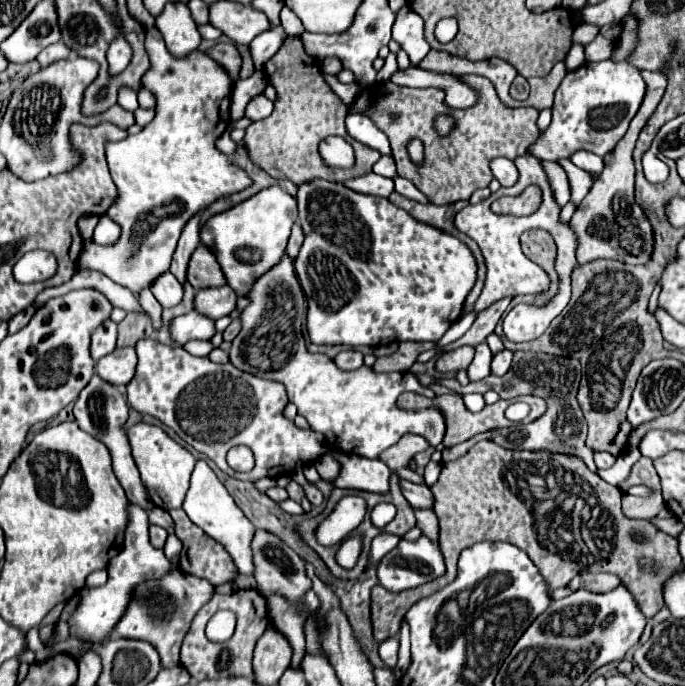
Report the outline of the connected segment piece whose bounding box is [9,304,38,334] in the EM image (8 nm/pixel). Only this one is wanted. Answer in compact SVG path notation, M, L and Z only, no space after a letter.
M31 304L25 311L21 312L19 316L15 316L11 322L9 322L9 334L15 334L17 330L25 327L31 320L38 308Z

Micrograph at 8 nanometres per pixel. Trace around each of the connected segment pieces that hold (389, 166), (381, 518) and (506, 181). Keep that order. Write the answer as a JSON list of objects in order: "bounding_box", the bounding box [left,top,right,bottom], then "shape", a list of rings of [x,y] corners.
[{"bounding_box":[373,156,397,178],"shape":[[[381,156],[381,158],[375,162],[373,172],[375,172],[375,174],[381,174],[381,176],[395,178],[395,176],[397,176],[397,172],[395,172],[395,160],[389,158],[389,156]]]},{"bounding_box":[370,503,392,528],"shape":[[[380,503],[373,508],[370,517],[372,523],[376,527],[383,528],[384,524],[390,522],[390,517],[392,517],[392,515],[390,515],[390,511],[388,511],[388,509],[384,509],[384,503]]]},{"bounding_box":[491,158,517,186],"shape":[[[495,158],[491,162],[491,170],[501,186],[513,186],[517,182],[517,166],[507,158]]]}]

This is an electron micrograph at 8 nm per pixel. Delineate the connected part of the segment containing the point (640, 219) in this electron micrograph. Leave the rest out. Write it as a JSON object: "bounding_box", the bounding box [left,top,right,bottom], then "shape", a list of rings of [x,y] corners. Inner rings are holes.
{"bounding_box":[571,70,667,264],"shape":[[[641,70],[641,76],[647,84],[645,100],[643,100],[637,116],[633,118],[629,132],[619,140],[617,148],[605,156],[603,172],[597,176],[593,188],[583,198],[583,202],[579,204],[579,208],[575,210],[575,214],[571,218],[571,226],[579,236],[579,248],[577,248],[577,262],[579,264],[585,264],[585,262],[591,262],[597,258],[611,258],[611,260],[619,260],[625,264],[647,264],[651,260],[651,254],[653,254],[651,222],[633,198],[633,186],[635,186],[633,148],[635,148],[635,142],[637,142],[641,128],[645,126],[649,116],[655,112],[661,96],[665,92],[667,78],[661,72],[647,72],[647,70]],[[627,226],[631,232],[631,250],[627,250],[619,238],[627,230]]]}

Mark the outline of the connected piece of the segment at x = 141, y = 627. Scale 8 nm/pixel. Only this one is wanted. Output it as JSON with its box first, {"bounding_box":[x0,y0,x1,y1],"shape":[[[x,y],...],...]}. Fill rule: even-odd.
{"bounding_box":[113,570,213,668],"shape":[[[181,570],[171,572],[161,580],[147,580],[135,588],[131,604],[129,604],[125,616],[121,618],[121,622],[115,626],[113,636],[147,640],[159,650],[163,666],[167,666],[167,668],[177,666],[183,636],[187,634],[189,624],[191,624],[193,616],[197,614],[197,610],[205,602],[209,602],[211,596],[213,596],[213,584],[209,584],[203,578],[185,574]]]}

